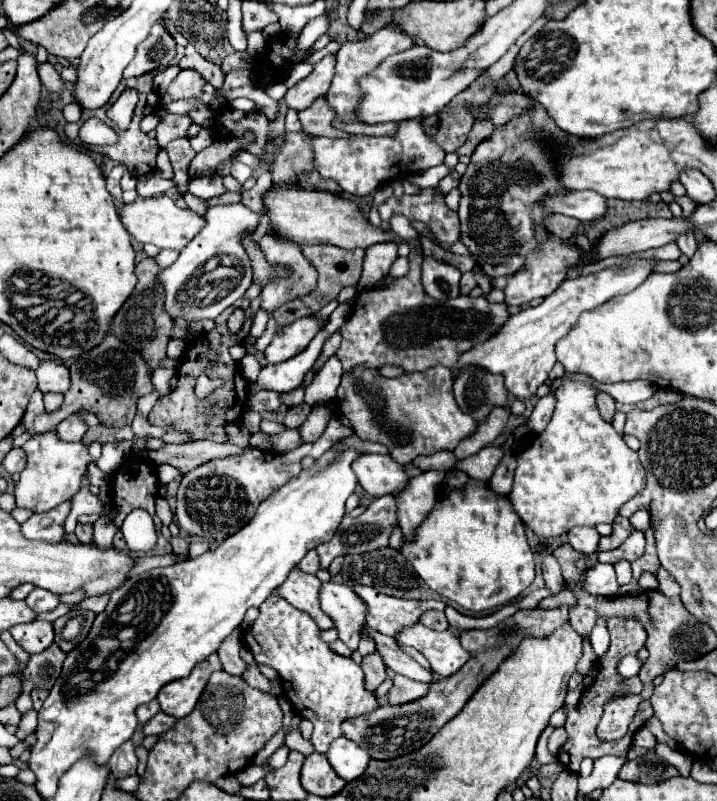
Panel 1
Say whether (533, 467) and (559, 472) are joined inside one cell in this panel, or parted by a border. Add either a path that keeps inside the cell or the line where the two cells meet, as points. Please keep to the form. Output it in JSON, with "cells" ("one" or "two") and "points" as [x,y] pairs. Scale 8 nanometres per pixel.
{"cells":"one","points":[[543,464]]}

